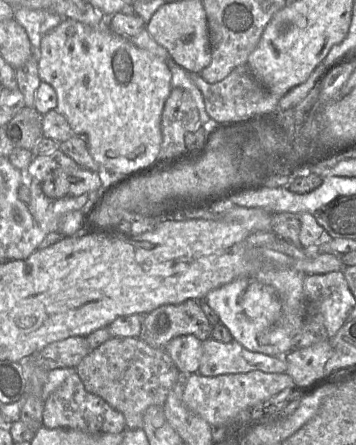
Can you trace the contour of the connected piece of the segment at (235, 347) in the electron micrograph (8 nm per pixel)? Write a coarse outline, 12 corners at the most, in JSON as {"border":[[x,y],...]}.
{"border":[[202,341],[205,377],[286,372],[284,357],[253,352],[237,341]]}

